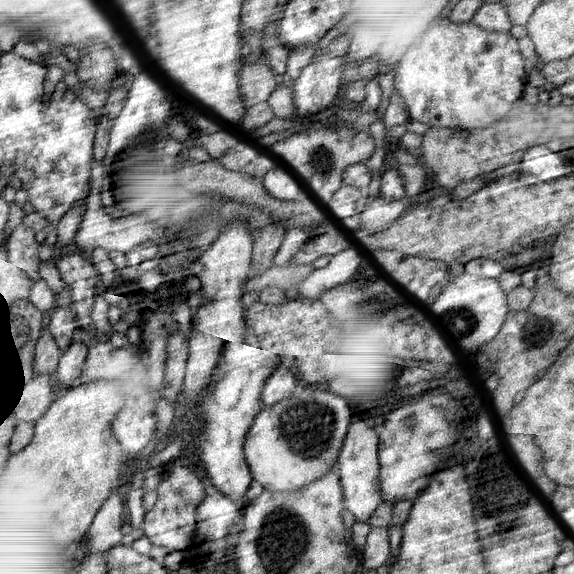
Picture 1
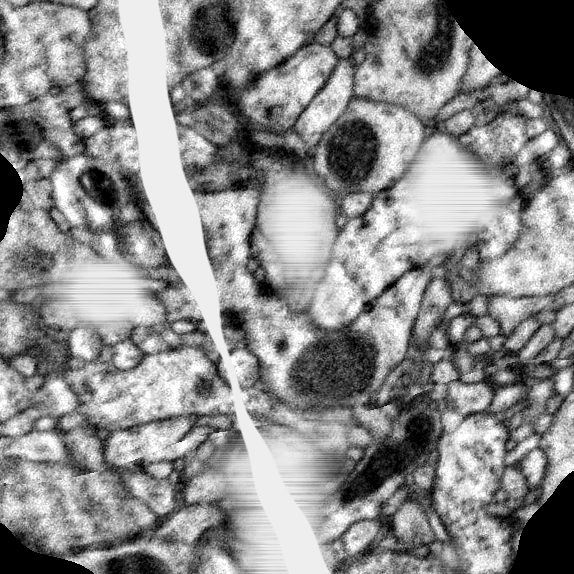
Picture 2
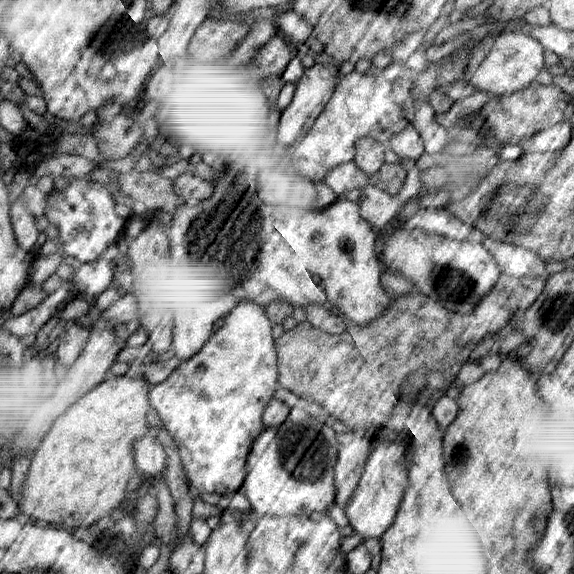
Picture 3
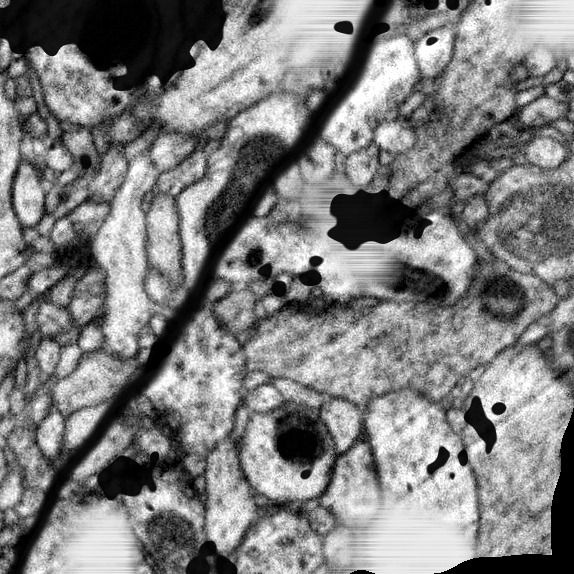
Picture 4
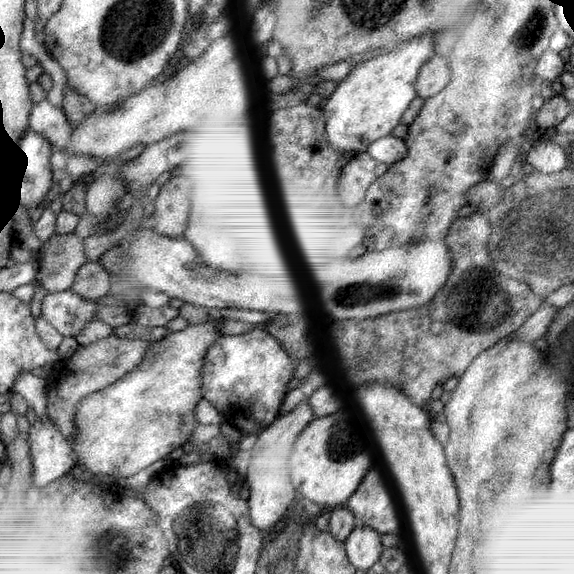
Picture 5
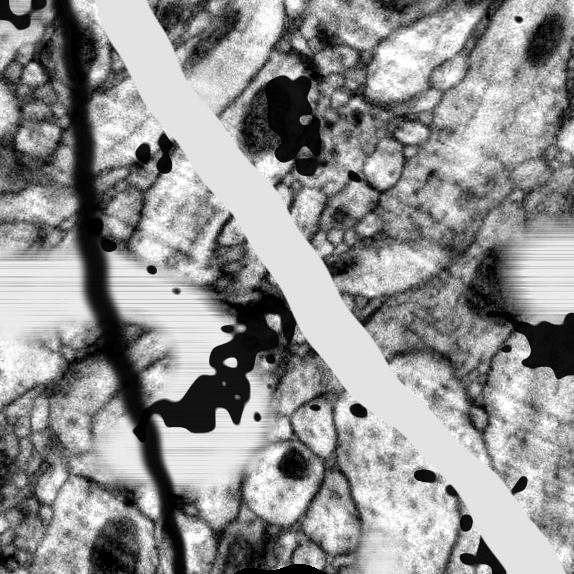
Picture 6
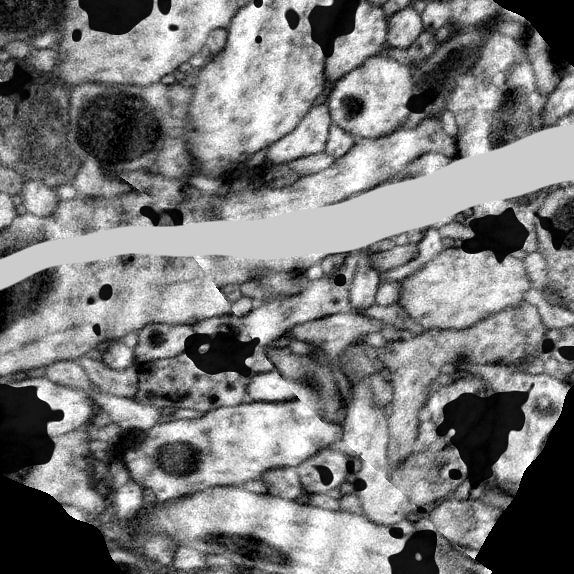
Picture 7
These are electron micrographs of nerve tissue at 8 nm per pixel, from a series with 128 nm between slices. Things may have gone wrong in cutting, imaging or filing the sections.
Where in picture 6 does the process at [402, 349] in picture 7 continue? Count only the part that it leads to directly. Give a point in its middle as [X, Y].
[93, 380]

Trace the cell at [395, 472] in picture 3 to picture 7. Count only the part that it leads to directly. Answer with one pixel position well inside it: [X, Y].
[362, 30]

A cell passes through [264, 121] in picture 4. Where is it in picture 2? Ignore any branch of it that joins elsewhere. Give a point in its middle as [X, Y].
[313, 367]

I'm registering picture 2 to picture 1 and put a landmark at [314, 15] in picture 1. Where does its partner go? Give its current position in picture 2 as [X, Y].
[118, 513]

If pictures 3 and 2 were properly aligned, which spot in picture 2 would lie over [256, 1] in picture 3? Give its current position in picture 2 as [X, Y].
[190, 540]

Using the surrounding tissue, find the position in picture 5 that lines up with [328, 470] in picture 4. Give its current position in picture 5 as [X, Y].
[361, 468]

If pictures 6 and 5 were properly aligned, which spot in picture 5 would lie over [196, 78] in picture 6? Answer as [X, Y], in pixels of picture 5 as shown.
[229, 77]

